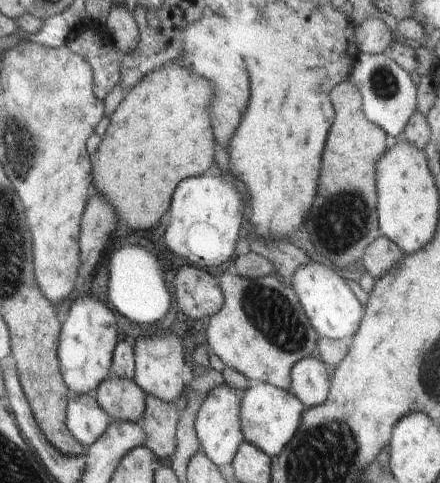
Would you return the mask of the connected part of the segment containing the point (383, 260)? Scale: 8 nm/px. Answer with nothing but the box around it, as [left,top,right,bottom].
[360,235,405,280]

